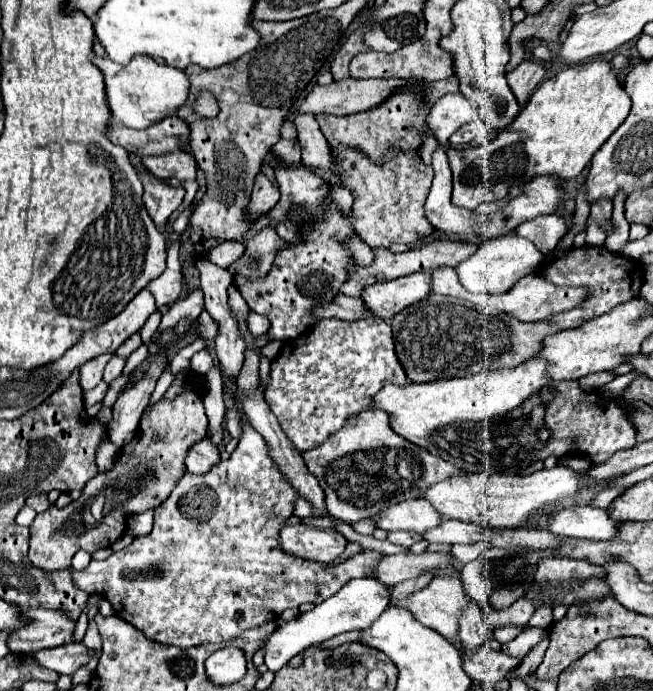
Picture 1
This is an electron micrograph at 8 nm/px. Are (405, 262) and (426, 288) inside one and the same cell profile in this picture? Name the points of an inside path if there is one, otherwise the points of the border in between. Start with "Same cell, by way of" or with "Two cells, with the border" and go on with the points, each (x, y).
Two cells, with the border (361, 298), (362, 291), (369, 286), (375, 285), (377, 282), (391, 281), (411, 275), (412, 273), (422, 272), (423, 270), (431, 272)

